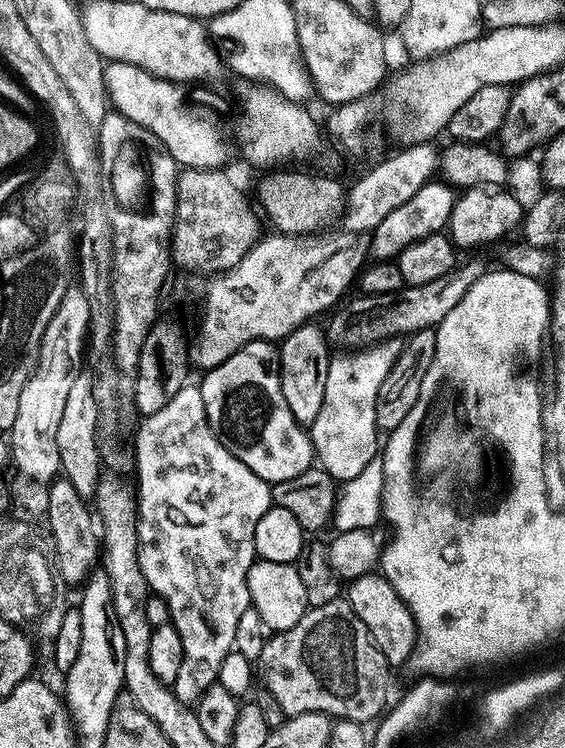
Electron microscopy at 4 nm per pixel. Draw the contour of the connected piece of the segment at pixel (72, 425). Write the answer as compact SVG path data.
M81 370L76 373L58 425L58 458L63 479L85 498L95 497L96 489L100 486L102 461L98 431L96 432L100 420L102 421L102 409L96 401L96 380L87 370Z

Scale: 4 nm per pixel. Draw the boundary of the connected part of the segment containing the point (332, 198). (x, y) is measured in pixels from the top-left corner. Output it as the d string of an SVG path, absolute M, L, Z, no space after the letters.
M272 170L260 180L256 196L277 233L293 238L307 237L318 224L341 211L346 199L345 185L328 176L307 176L300 170Z

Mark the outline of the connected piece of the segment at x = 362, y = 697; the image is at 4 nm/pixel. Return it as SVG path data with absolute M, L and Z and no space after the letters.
M338 598L334 602L326 602L326 606L318 606L317 608L309 608L302 618L298 618L298 622L294 622L294 626L290 626L290 630L285 632L277 632L266 642L266 647L262 650L258 661L258 676L262 679L263 687L268 688L269 692L274 694L274 698L278 700L286 716L297 716L303 712L321 712L329 718L339 718L341 720L359 720L361 722L375 721L389 707L388 702L388 671L390 665L388 659L384 657L378 650L378 646L370 638L370 634L366 630L366 626L362 626L362 618L358 618L358 614L354 614L354 610L348 605L347 599Z

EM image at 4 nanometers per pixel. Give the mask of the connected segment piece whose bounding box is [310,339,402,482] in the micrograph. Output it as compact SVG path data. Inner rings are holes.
M388 339L363 350L333 355L328 361L326 394L322 398L322 410L318 410L318 418L314 418L310 425L310 435L312 451L319 467L329 472L337 482L362 474L366 462L370 462L377 455L378 386L382 386L386 374L390 374L390 366L394 366L401 347L399 339Z

